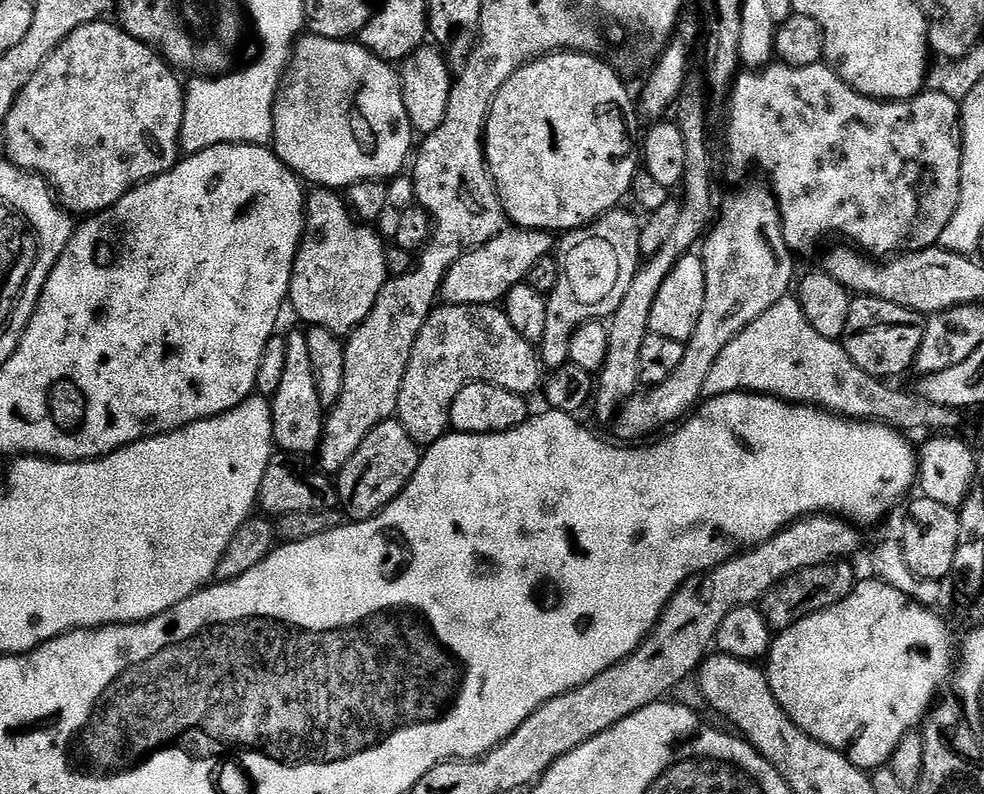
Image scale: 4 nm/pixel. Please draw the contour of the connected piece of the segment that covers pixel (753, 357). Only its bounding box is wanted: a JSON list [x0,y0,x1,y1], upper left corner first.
[703,295,944,433]

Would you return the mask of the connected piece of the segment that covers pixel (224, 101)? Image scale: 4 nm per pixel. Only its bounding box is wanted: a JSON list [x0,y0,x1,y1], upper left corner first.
[180,50,288,153]

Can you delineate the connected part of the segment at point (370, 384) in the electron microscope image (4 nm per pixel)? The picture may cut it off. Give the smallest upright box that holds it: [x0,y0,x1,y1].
[318,266,444,474]

